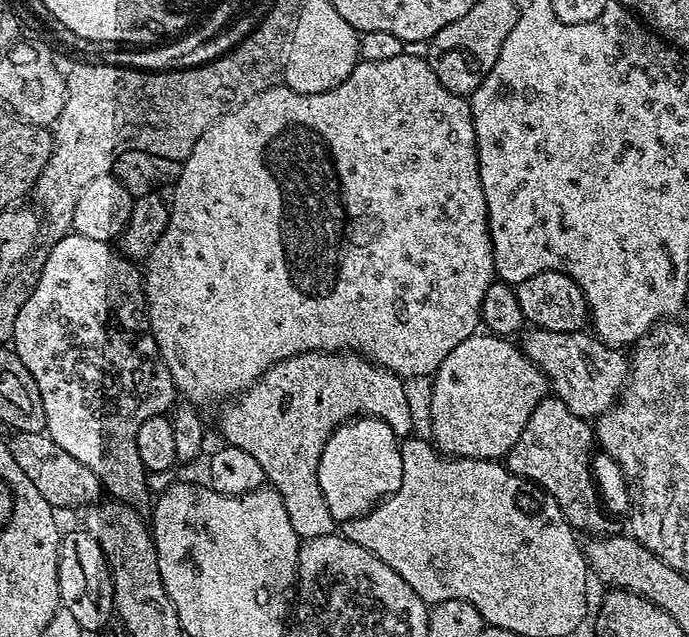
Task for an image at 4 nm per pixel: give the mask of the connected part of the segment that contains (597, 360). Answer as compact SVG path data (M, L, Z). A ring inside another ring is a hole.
M532 328L523 333L522 347L548 377L551 391L557 400L566 402L570 414L598 418L616 403L628 382L630 360L619 347L605 344L599 336L579 332L551 332Z

